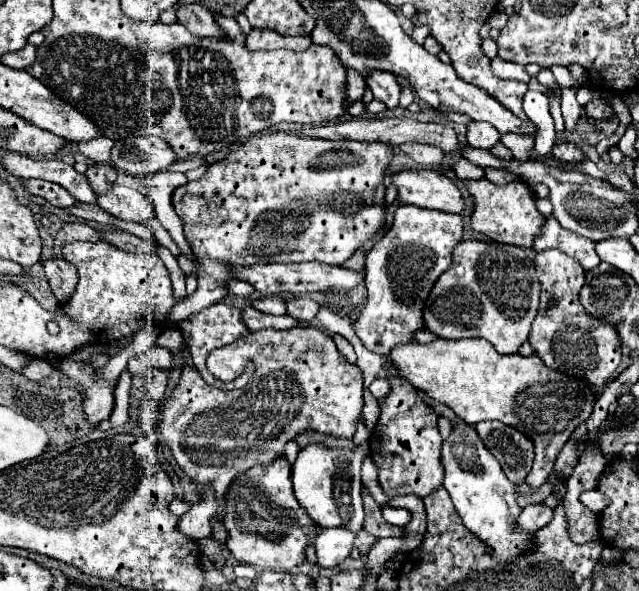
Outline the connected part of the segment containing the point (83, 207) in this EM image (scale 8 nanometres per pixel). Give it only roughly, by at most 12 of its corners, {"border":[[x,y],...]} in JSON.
{"border":[[73,204],[65,208],[71,216],[99,226],[113,222],[111,214],[91,204]]}

